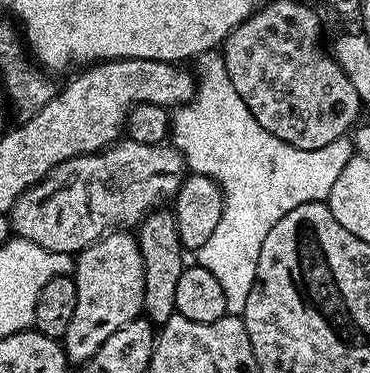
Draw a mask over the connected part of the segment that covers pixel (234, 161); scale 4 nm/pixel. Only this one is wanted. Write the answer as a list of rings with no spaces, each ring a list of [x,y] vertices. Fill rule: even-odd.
[[[204,58],[203,68],[197,71],[195,96],[170,112],[169,139],[183,156],[188,172],[209,177],[221,189],[224,214],[198,251],[197,263],[217,277],[225,293],[227,314],[242,316],[269,229],[297,205],[324,202],[333,181],[353,157],[353,148],[347,137],[321,149],[297,149],[273,137],[273,133],[261,129],[237,89],[233,89],[225,65],[211,58]]]

